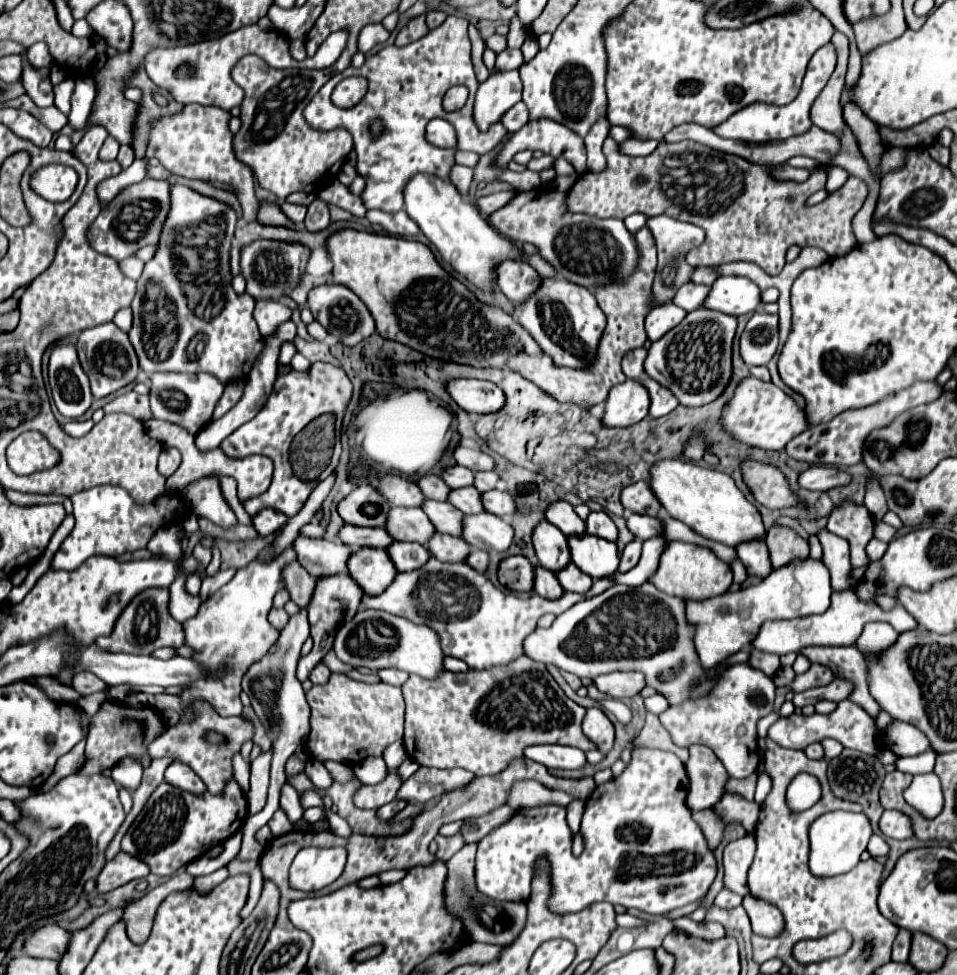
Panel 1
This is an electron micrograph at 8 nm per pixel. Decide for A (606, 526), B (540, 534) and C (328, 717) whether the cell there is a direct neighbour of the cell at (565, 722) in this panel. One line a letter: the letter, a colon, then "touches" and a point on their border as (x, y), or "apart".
A: apart
B: apart
C: touches (404, 713)

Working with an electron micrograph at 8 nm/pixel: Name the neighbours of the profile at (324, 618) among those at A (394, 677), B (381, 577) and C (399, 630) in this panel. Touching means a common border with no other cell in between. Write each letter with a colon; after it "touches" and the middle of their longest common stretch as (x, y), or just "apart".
A: apart
B: touches (356, 583)
C: touches (342, 625)

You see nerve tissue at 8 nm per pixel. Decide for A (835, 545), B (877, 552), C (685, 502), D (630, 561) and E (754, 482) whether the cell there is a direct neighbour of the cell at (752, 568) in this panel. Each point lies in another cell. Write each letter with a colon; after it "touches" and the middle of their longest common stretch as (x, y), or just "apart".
A: apart
B: apart
C: touches (750, 540)
D: apart
E: apart

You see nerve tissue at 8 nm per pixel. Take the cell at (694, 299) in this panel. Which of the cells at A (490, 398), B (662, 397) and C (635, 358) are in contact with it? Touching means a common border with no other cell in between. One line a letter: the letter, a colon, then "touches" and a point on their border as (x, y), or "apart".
A: apart
B: apart
C: apart

